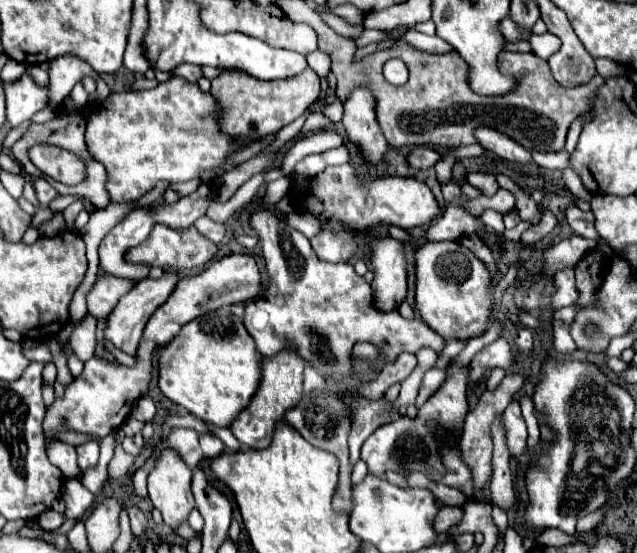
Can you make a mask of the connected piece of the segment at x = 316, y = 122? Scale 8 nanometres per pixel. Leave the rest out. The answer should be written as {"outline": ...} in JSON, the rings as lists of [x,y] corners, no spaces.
{"outline":[[[312,113],[307,117],[300,134],[304,136],[310,131],[322,129],[330,124],[332,122],[321,113]]]}

